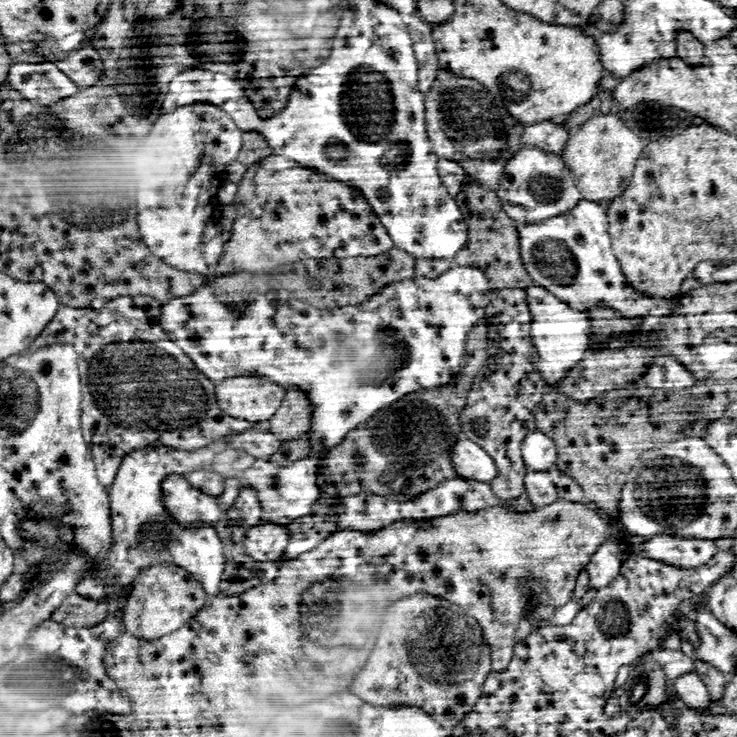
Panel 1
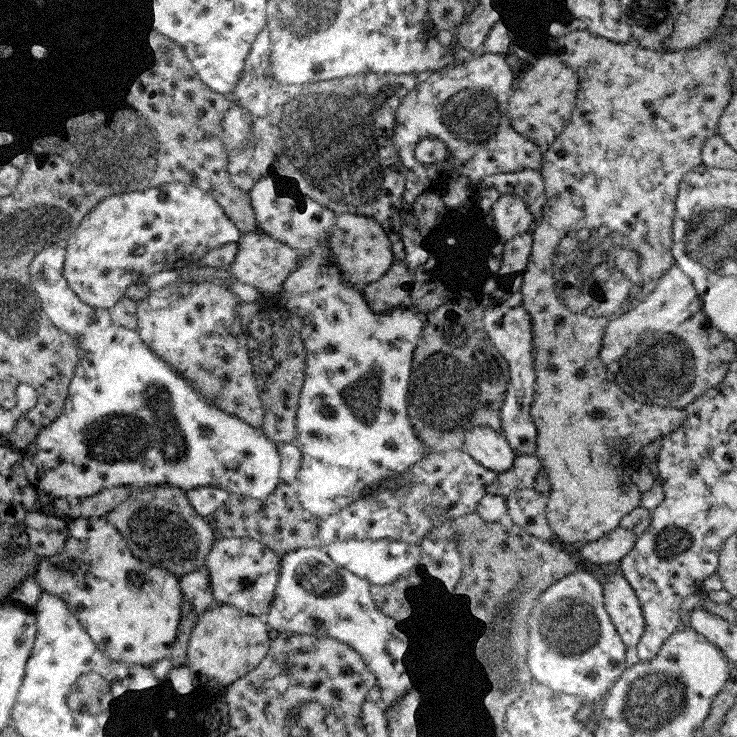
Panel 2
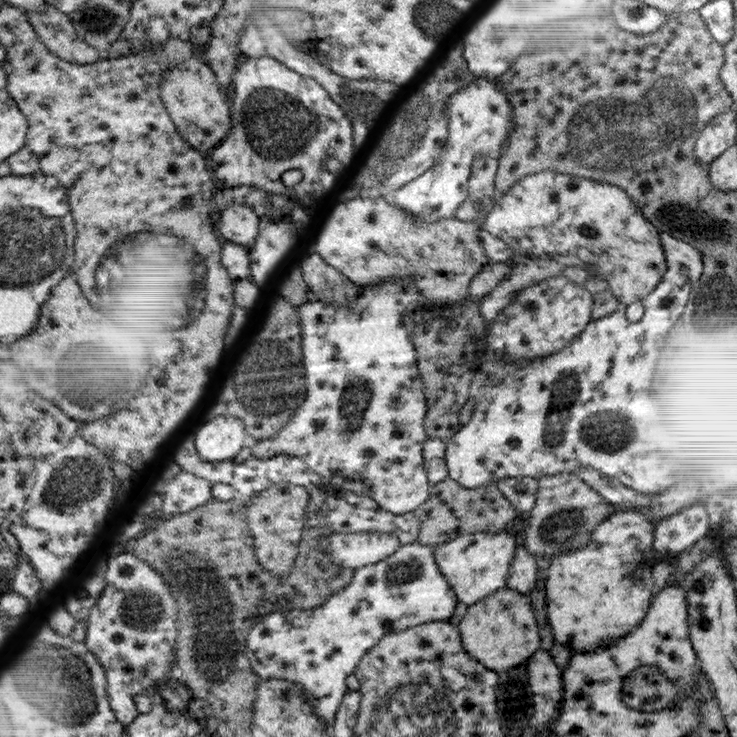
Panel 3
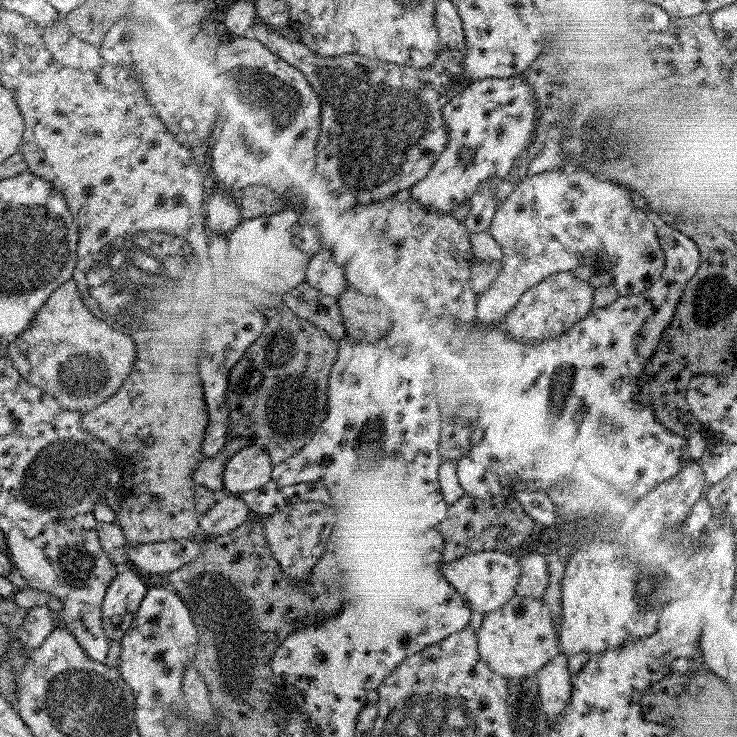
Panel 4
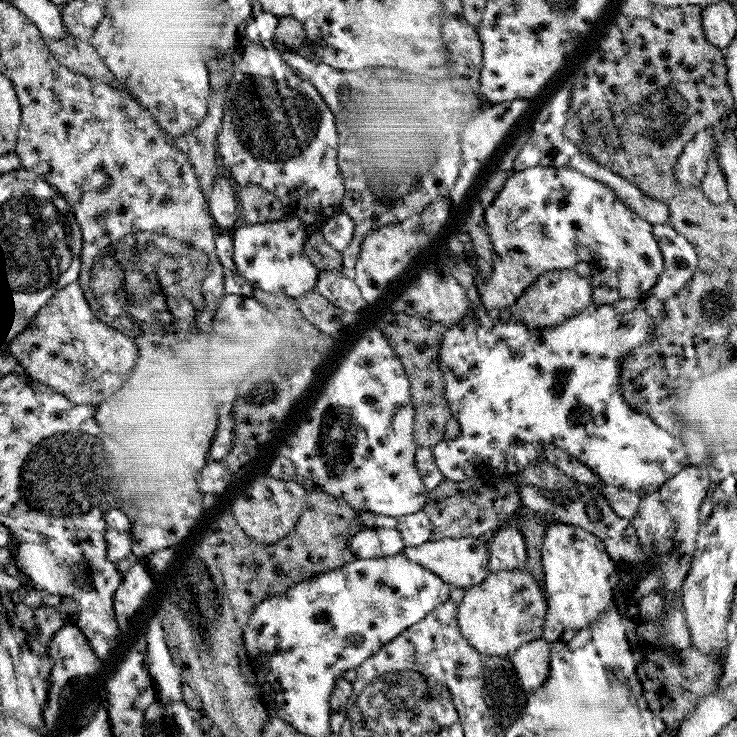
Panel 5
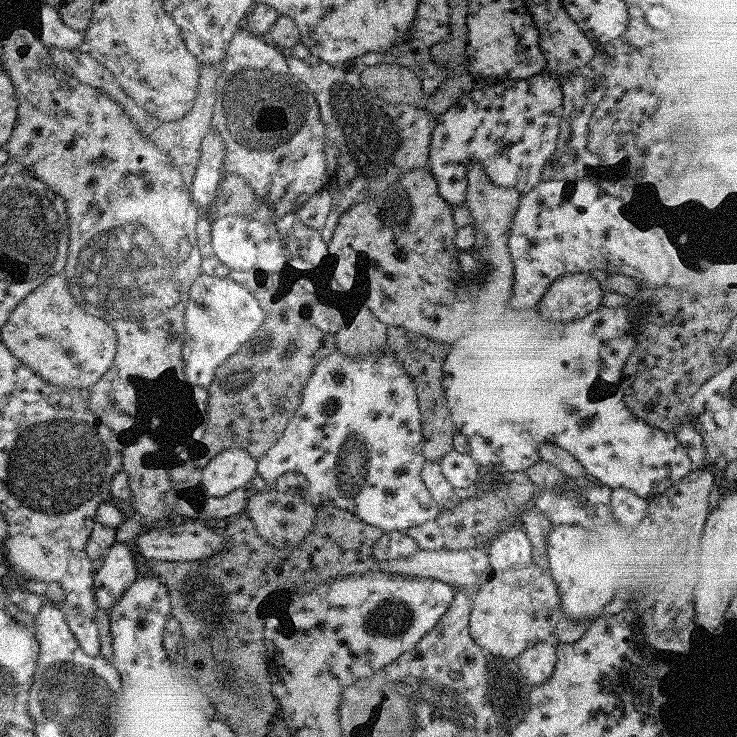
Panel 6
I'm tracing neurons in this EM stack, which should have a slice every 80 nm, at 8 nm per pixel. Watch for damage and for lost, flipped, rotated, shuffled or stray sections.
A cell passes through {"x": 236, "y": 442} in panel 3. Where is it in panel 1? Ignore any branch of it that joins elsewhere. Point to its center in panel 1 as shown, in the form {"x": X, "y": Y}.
{"x": 468, "y": 458}

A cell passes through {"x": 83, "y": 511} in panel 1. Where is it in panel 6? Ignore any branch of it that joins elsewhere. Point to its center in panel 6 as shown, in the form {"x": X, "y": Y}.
{"x": 366, "y": 3}

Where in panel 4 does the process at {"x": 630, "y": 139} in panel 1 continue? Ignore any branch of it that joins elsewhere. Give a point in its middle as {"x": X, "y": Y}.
{"x": 520, "y": 639}

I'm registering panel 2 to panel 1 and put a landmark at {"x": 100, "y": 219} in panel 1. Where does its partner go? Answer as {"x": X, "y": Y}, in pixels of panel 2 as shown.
{"x": 151, "y": 150}

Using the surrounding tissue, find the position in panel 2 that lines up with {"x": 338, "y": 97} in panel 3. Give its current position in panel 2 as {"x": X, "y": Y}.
{"x": 412, "y": 87}

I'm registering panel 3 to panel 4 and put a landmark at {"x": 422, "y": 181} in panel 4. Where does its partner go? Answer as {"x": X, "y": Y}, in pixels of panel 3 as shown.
{"x": 413, "y": 177}

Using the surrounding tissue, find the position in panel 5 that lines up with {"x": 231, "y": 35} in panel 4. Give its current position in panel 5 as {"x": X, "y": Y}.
{"x": 247, "y": 49}

